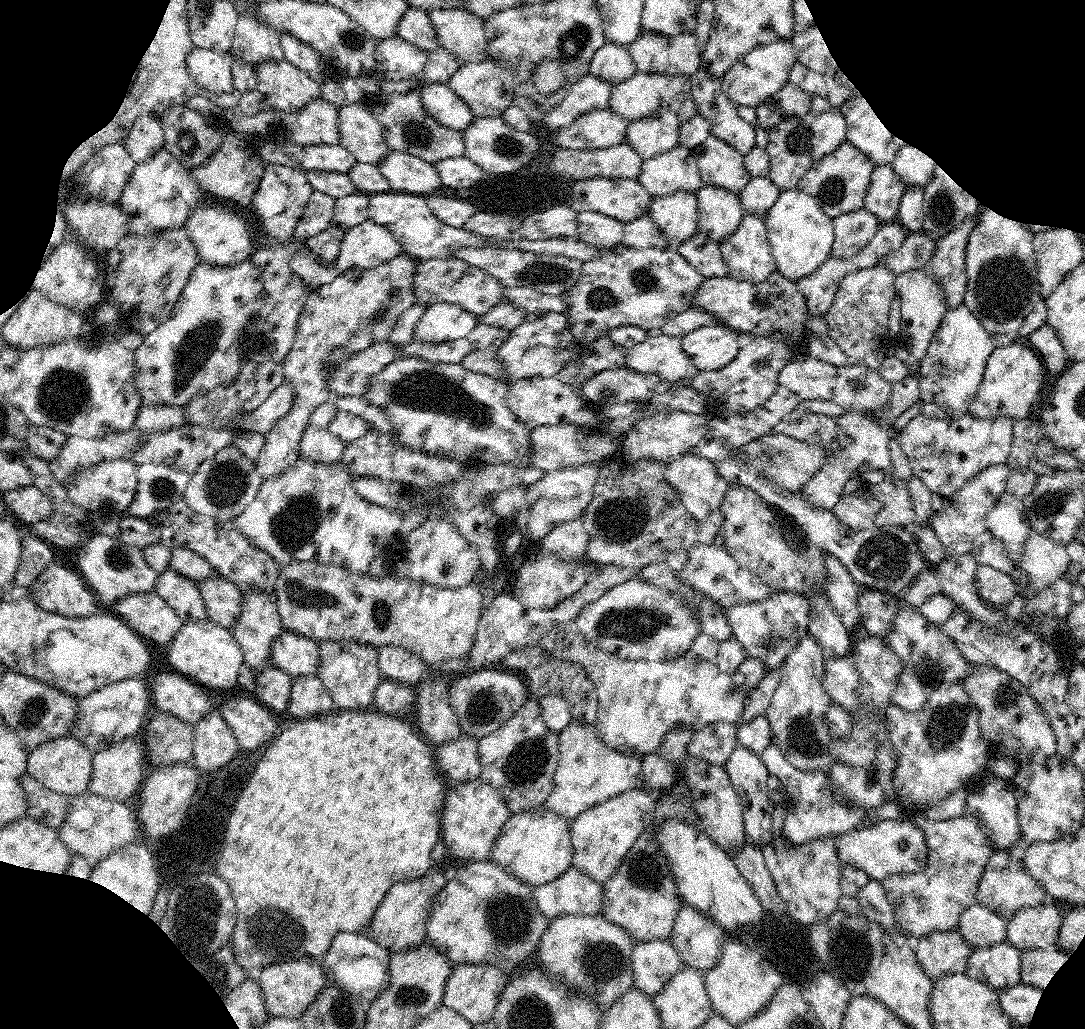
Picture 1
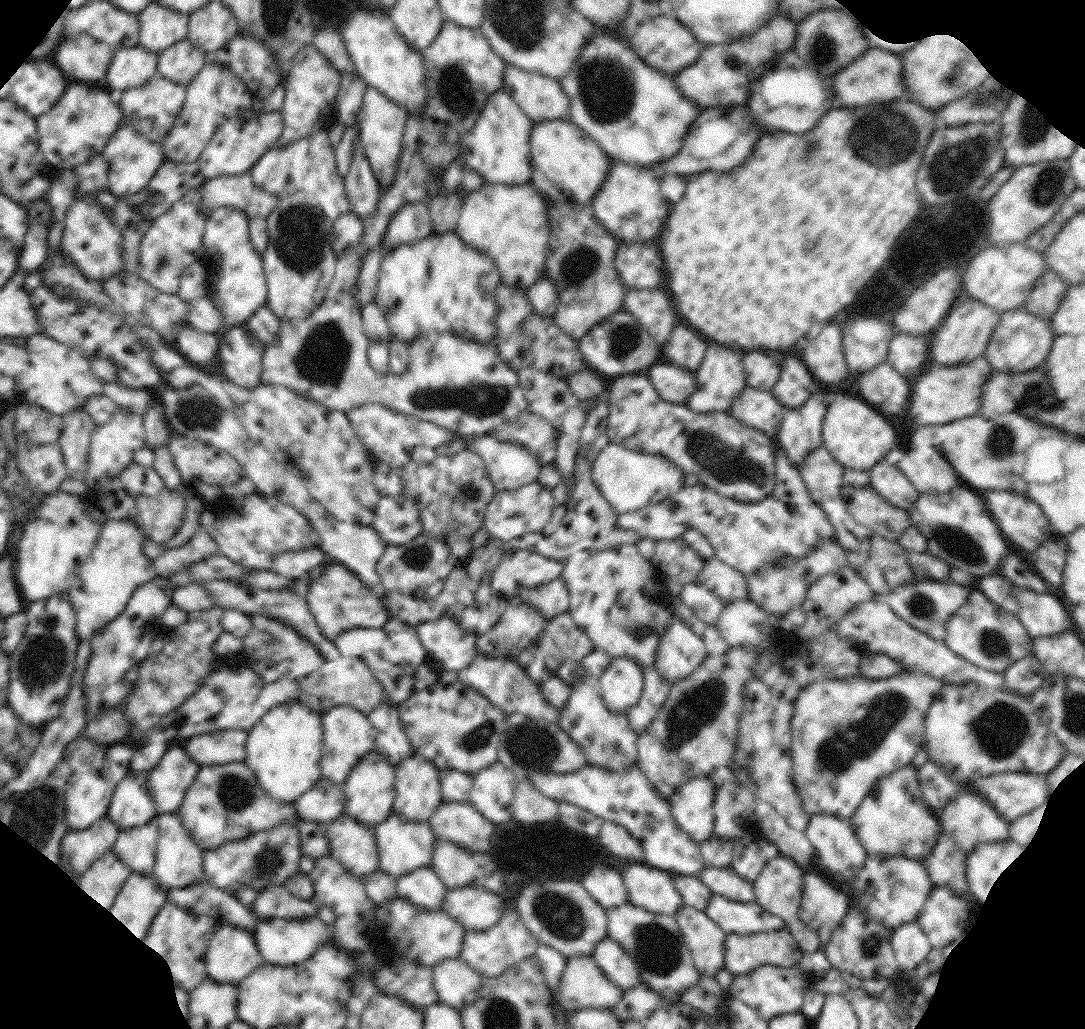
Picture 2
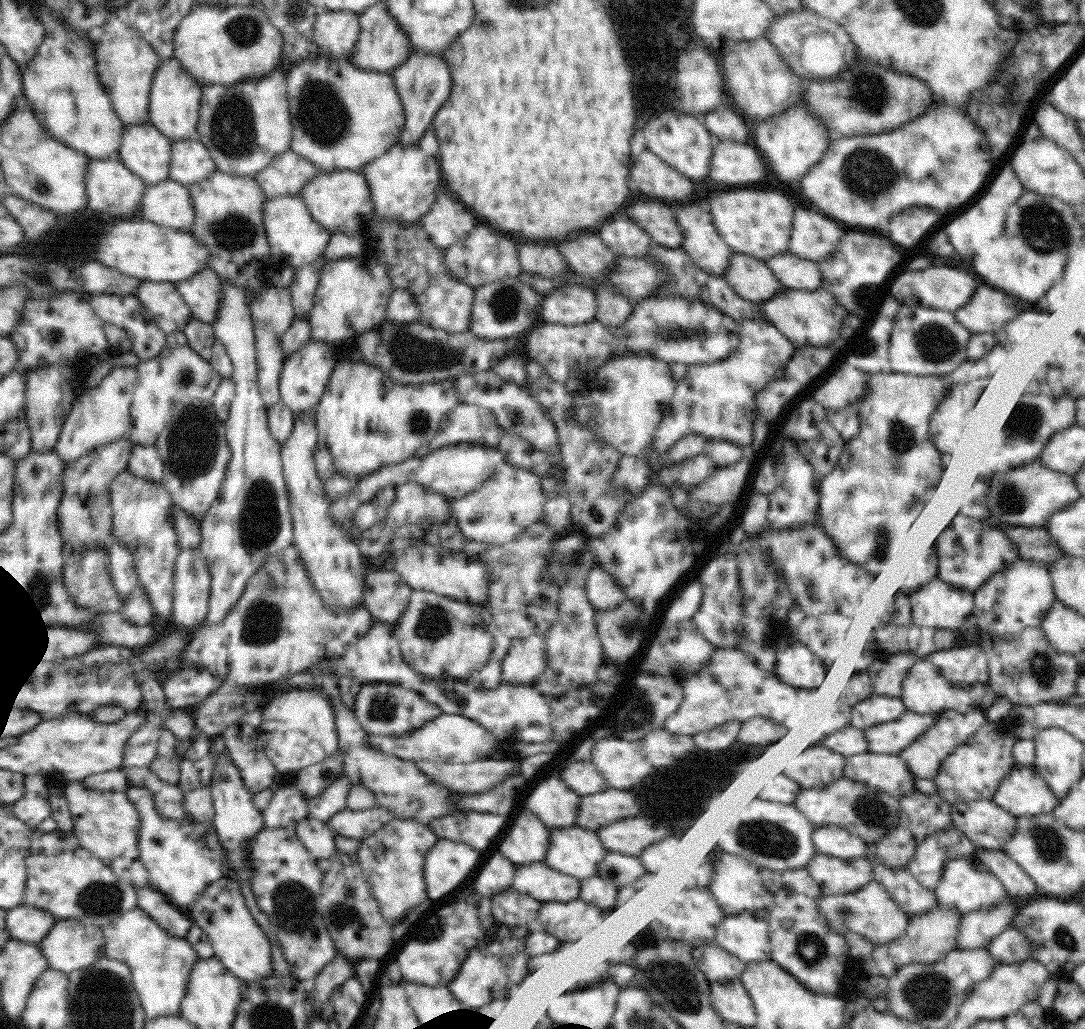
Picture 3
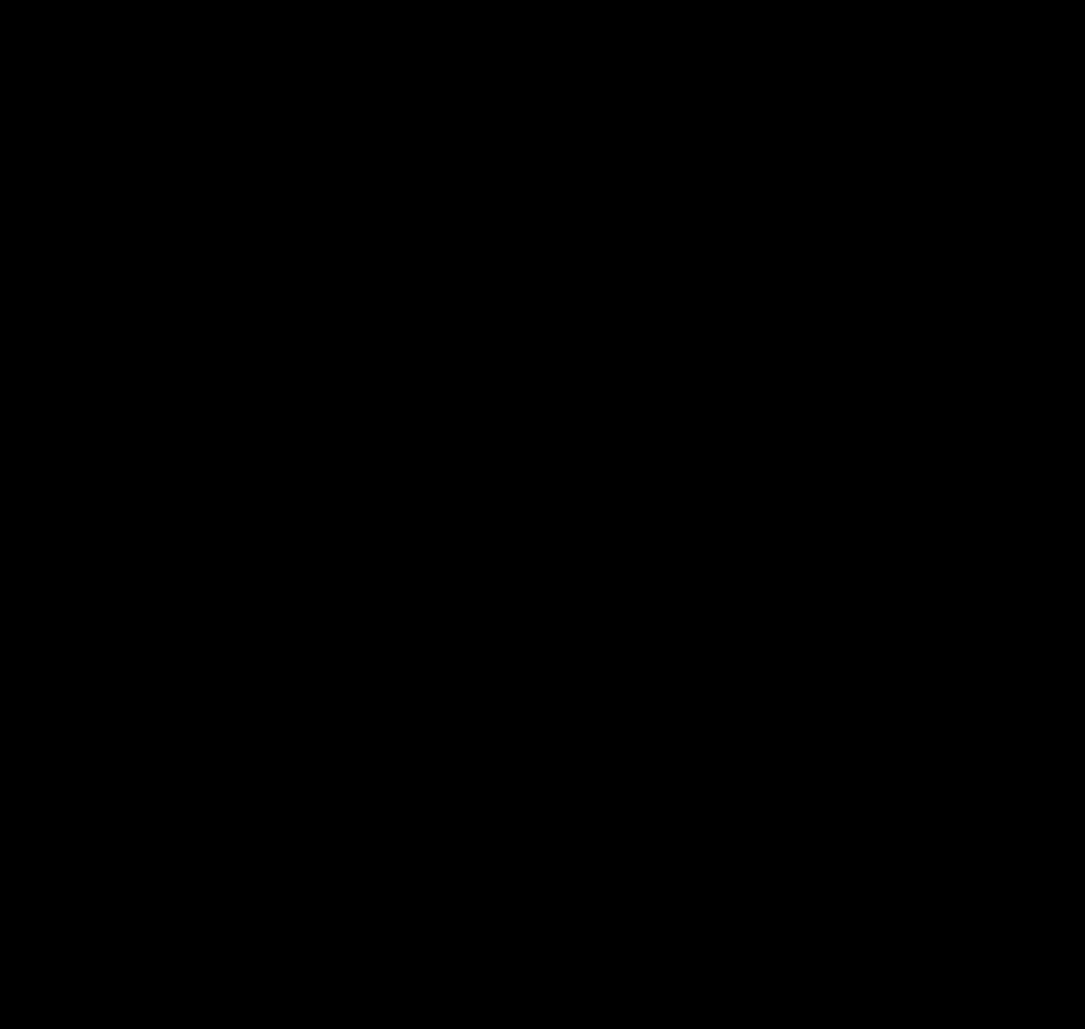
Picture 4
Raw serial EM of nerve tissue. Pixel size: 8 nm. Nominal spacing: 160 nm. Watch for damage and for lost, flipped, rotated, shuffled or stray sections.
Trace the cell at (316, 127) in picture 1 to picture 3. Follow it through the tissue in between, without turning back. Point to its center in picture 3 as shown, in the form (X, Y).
(925, 758)

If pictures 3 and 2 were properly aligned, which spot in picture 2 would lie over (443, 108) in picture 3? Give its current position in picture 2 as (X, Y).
(703, 172)

